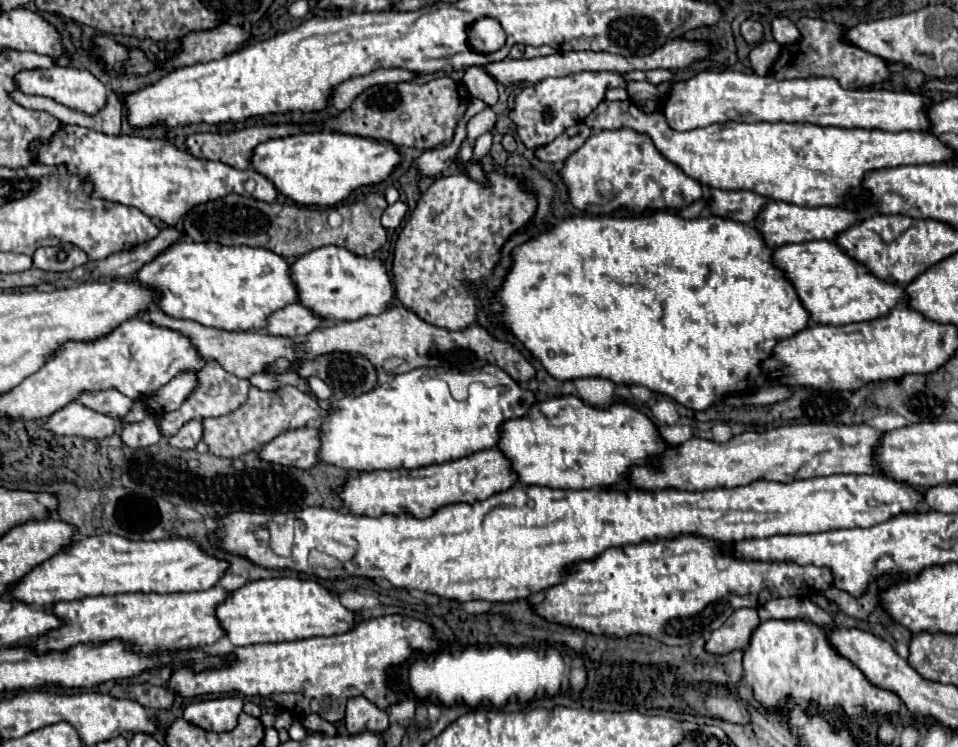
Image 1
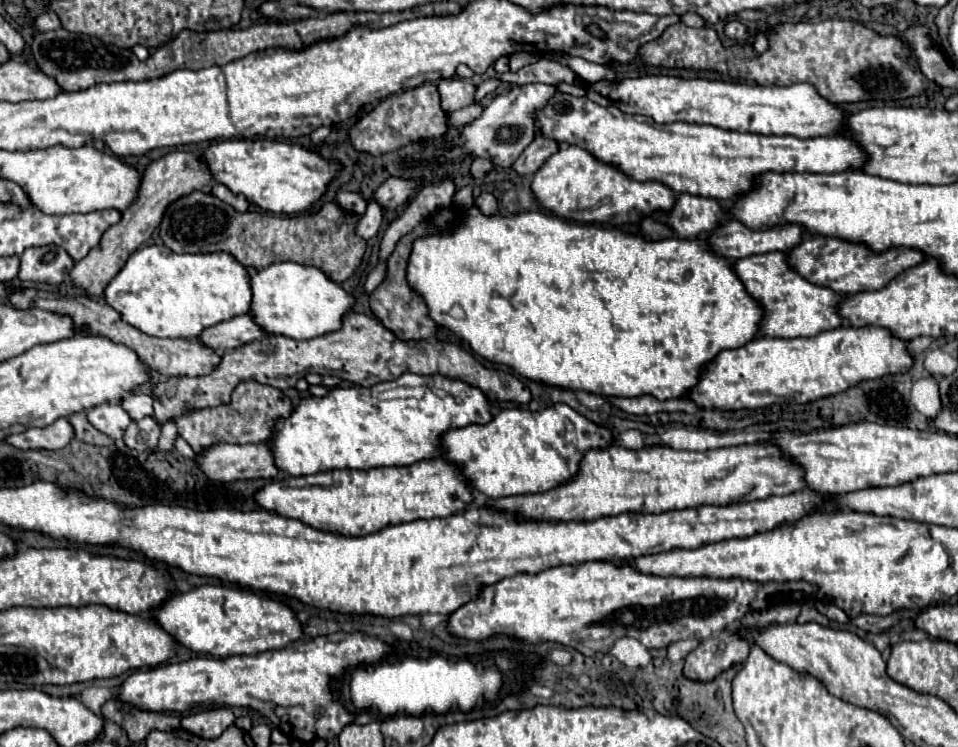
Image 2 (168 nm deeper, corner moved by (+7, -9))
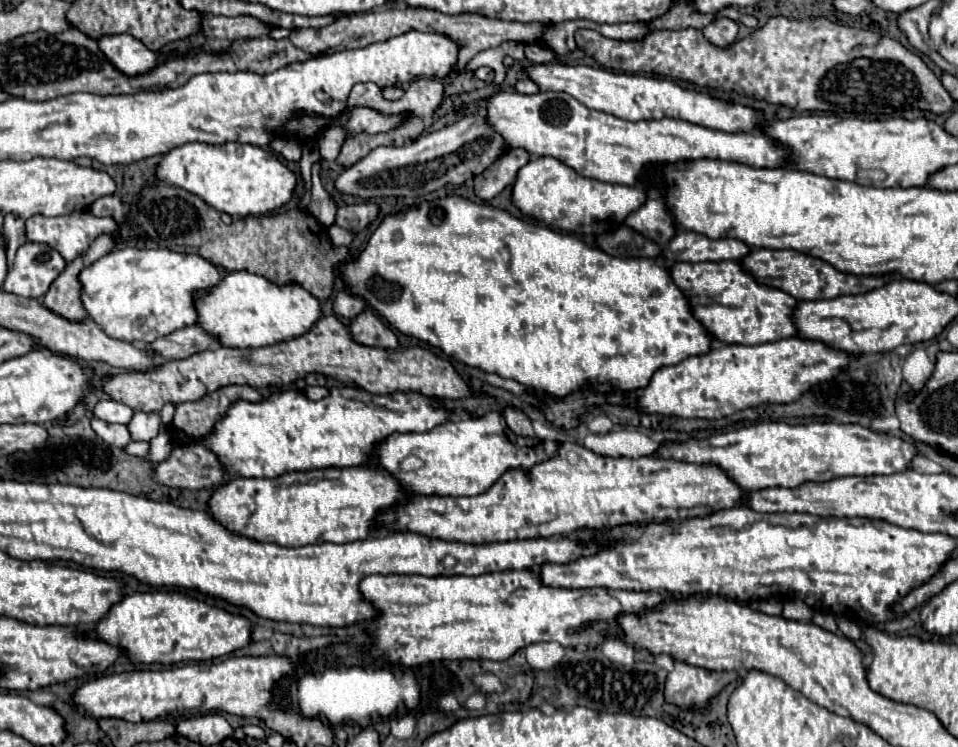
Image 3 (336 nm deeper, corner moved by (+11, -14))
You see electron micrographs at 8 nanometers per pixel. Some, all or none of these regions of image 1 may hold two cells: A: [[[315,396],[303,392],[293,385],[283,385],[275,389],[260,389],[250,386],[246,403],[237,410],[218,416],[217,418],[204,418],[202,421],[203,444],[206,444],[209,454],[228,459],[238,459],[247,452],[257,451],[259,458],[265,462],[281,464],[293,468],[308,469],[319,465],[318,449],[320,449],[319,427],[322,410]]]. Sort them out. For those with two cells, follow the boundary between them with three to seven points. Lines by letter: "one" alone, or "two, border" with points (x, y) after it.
A: two, border (317, 424), (313, 423), (282, 431), (266, 441), (257, 451)

